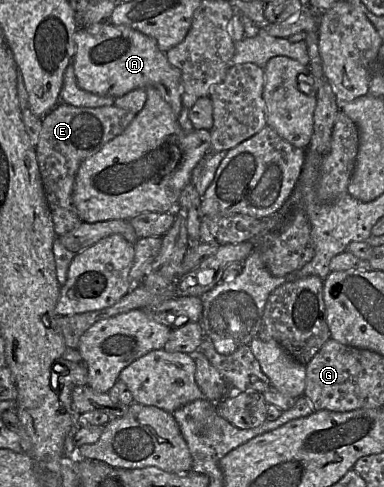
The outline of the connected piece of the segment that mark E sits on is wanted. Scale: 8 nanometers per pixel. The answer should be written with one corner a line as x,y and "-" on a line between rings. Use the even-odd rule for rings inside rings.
59,103
42,119
42,130
35,150
57,238
83,222
72,201
75,178
81,164
120,135
135,116
133,112
115,105
89,108

